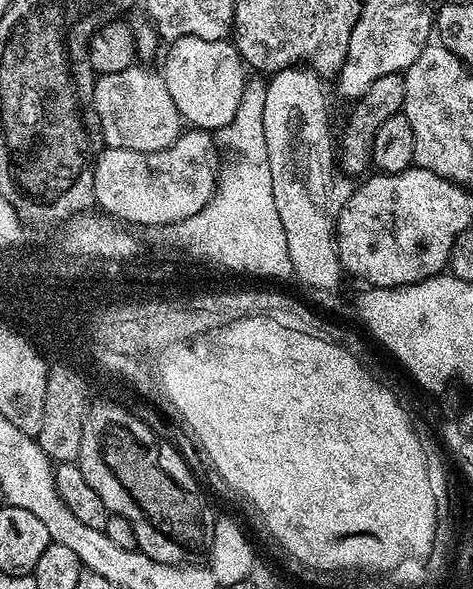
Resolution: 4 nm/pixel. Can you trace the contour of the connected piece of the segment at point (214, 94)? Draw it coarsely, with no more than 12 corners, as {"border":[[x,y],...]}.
{"border":[[232,40],[172,41],[165,86],[192,128],[235,119],[247,66]]}

